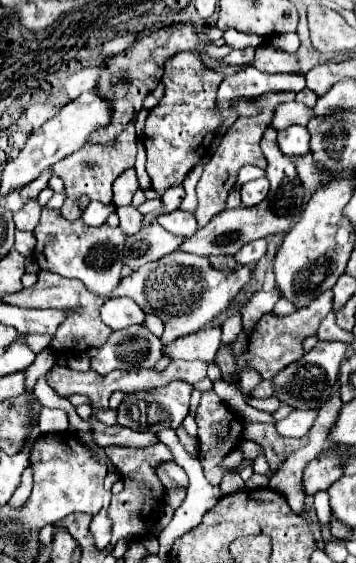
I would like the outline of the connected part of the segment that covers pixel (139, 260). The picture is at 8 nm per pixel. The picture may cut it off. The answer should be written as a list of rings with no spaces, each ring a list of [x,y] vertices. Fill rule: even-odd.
[[[160,224],[142,226],[138,234],[128,236],[124,242],[124,266],[138,270],[148,262],[156,262],[162,256],[178,250],[182,238],[172,236]]]

